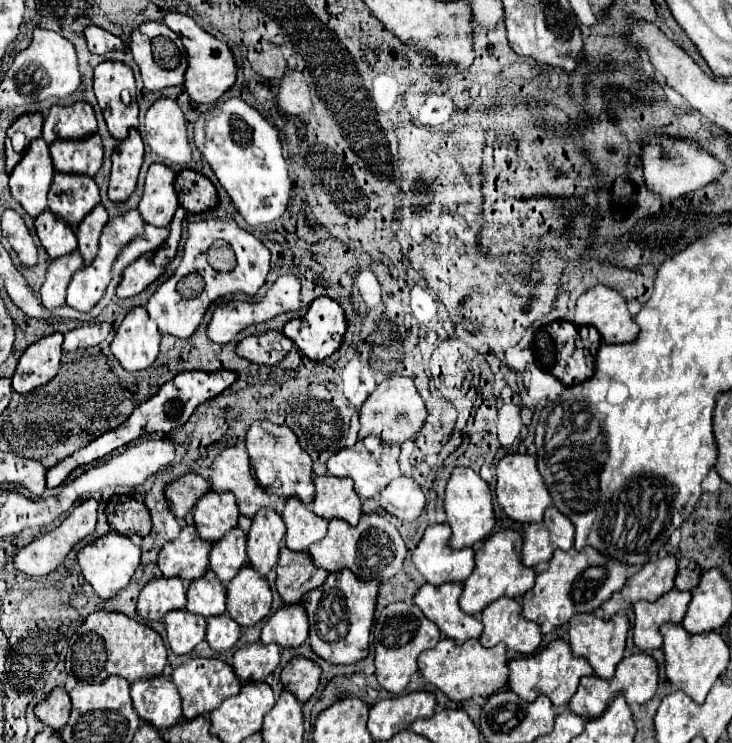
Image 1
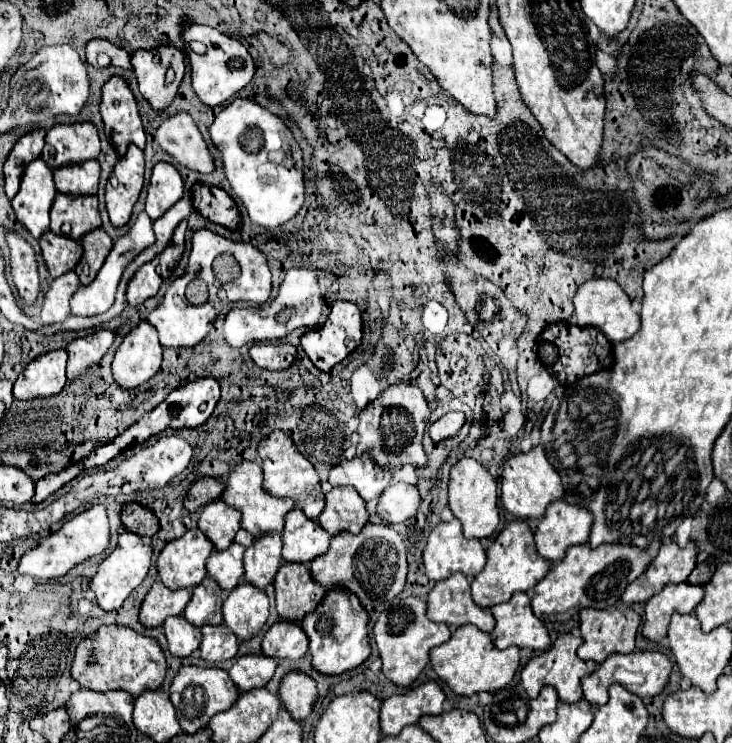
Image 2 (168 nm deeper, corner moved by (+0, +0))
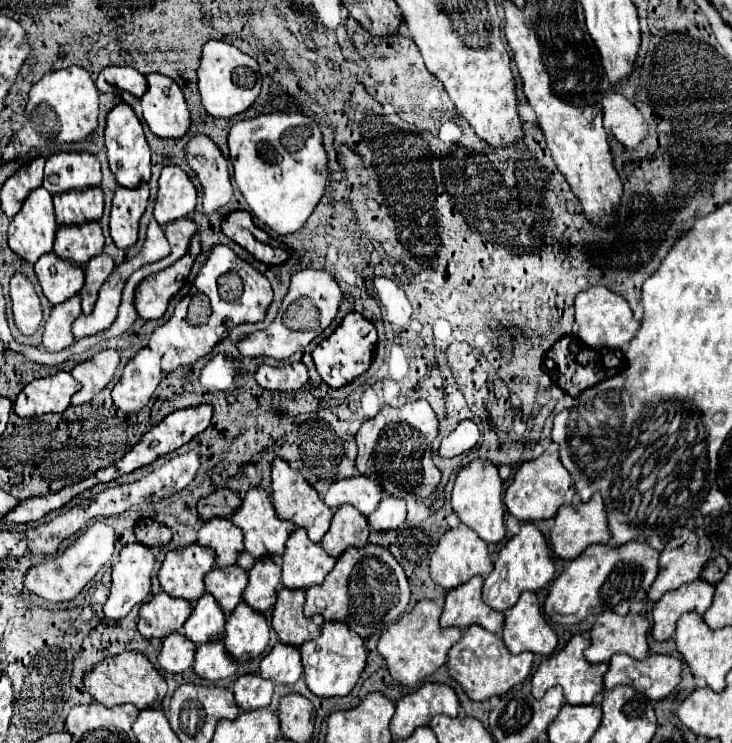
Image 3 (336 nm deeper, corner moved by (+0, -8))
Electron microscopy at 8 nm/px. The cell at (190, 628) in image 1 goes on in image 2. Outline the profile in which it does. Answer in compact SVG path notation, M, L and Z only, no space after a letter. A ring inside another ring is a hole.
M184 615L168 617L162 627L164 627L166 639L168 639L168 649L172 655L188 657L188 655L192 655L192 651L196 651L200 647L200 641L202 641L200 627L192 625Z

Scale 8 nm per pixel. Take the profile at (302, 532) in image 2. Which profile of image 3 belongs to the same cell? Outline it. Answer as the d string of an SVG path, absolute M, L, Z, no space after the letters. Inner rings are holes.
M296 529L290 535L282 559L284 559L282 573L284 587L302 591L312 585L320 585L336 563L334 559L328 557L328 553L320 545L314 545L306 537L304 529Z

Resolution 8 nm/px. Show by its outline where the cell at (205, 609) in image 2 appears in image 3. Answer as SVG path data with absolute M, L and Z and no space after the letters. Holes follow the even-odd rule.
M204 593L198 599L196 607L192 609L192 615L184 623L184 635L192 643L200 645L210 639L222 637L224 625L226 625L226 617L224 617L222 609L218 607L218 603L214 601L214 597L210 593Z

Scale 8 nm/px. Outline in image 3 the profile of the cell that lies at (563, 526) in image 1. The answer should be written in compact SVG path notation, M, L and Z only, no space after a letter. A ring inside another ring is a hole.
M594 493L590 501L574 503L574 505L562 505L554 519L554 529L550 533L552 549L562 559L576 559L588 545L594 543L608 543L610 541L610 529L606 521L606 507L600 497L600 493Z

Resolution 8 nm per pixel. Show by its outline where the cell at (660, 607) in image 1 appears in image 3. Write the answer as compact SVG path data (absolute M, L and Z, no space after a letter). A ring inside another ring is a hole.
M696 579L692 583L682 585L680 589L674 589L666 593L654 607L654 623L652 623L652 637L656 641L666 641L672 639L676 621L682 613L686 611L696 611L696 613L706 613L706 609L712 605L714 597L714 585Z

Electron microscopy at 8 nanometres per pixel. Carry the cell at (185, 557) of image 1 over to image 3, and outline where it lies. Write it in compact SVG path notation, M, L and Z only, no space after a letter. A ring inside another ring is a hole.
M192 543L176 551L166 553L166 559L158 571L160 587L170 597L180 597L186 601L200 599L204 589L204 575L214 565L214 551L210 547L200 547Z

